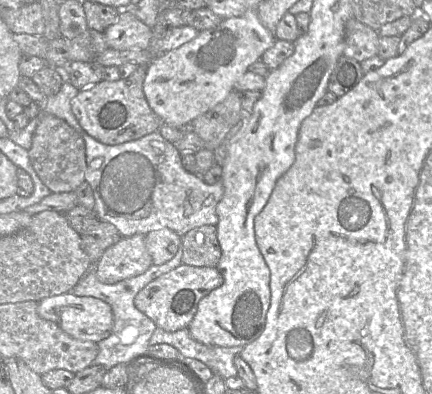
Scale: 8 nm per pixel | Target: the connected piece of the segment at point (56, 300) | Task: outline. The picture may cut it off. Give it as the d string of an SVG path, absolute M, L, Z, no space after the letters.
M63 293L46 297L38 302L38 315L56 323L65 333L73 338L98 343L112 333L114 326L111 306L105 301L91 296L76 296Z

